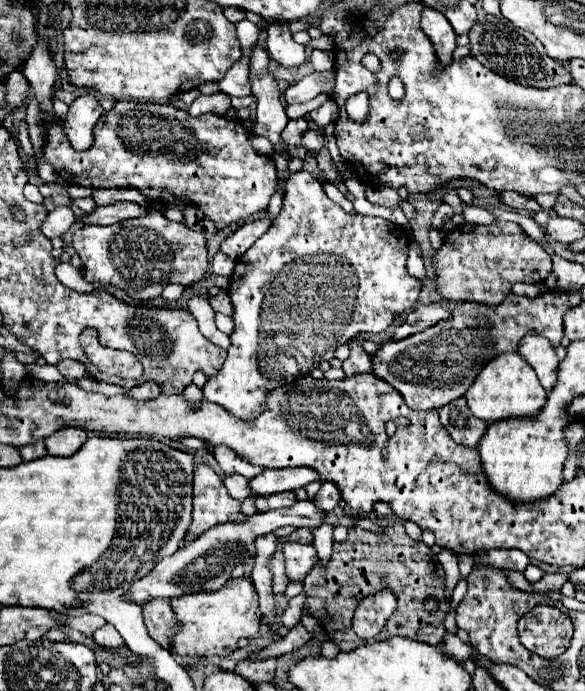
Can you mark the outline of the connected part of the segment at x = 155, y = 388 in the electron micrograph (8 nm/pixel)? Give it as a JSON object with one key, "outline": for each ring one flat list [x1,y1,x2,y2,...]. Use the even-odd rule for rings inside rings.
{"outline":[[147,382,129,390,129,395,138,400,155,399,161,393,161,387,154,382]]}

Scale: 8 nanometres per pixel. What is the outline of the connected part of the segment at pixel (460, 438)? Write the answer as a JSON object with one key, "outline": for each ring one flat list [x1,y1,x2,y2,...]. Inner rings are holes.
{"outline":[[457,398,449,404,445,404,445,408,439,410,439,420,441,420,441,426,449,432,449,436,457,444,463,444,469,448,477,448,481,436,487,430,487,424,477,420,469,412,465,398]]}

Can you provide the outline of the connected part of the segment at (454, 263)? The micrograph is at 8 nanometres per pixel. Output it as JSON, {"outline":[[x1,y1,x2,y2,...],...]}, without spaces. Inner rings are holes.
{"outline":[[495,222,491,226,463,224,447,232,433,264,437,266,437,290,447,300,479,302,497,306,505,300,517,282,541,284,551,272,551,256,531,238,527,238,515,222]]}

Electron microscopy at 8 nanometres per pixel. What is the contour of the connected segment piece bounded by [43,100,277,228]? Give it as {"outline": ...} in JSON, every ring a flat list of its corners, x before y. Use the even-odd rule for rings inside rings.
{"outline":[[119,100,115,108,105,112,97,122,95,144,85,152,71,152,61,124,49,122,45,124,45,130,45,158,63,180,81,180,81,186,89,188,135,188,151,202,159,204,183,198,185,202,201,208,217,228,225,228,233,222,267,210,269,198,277,188,277,170,273,168,273,160,253,148,251,134,245,126,241,126,241,120,229,120,217,114,201,114,195,118,173,104]]}

